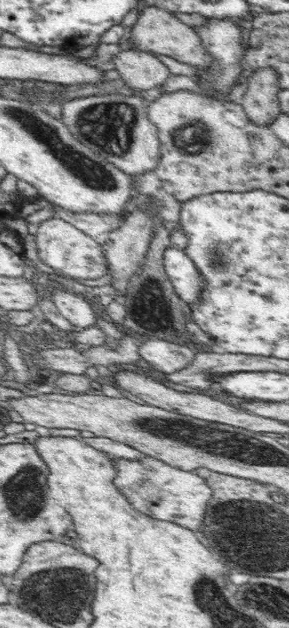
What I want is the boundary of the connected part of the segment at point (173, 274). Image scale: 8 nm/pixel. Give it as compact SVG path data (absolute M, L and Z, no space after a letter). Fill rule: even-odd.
M170 246L163 254L164 270L178 296L189 306L199 301L199 294L204 290L205 278L194 266L193 260L184 249Z

